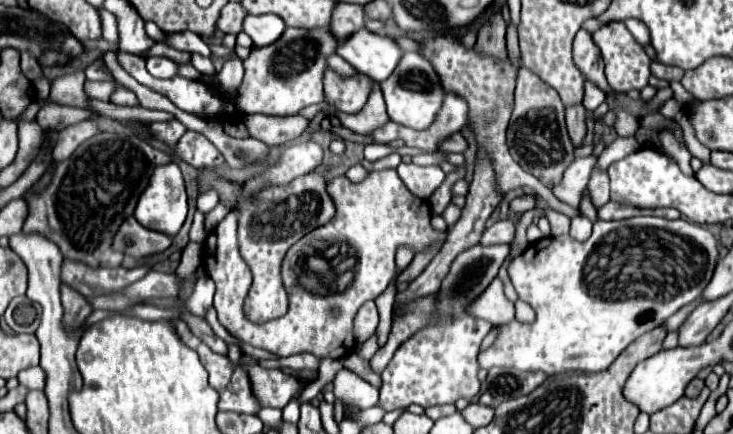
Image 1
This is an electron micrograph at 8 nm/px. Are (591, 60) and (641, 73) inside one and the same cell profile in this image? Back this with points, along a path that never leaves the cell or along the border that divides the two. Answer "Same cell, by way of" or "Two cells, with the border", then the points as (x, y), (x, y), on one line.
Two cells, with the border (594, 39), (596, 45), (600, 48), (603, 57), (603, 62), (605, 65), (605, 76), (608, 85), (610, 86), (610, 89), (613, 92)

